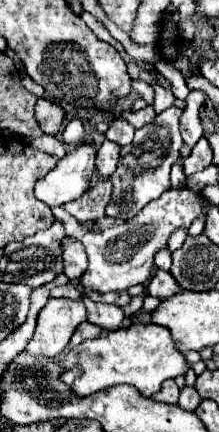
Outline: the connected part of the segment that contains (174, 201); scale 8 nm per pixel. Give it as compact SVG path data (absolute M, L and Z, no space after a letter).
M170 188L166 190L156 202L150 202L140 210L134 218L130 218L122 226L106 228L100 232L82 231L78 220L68 214L62 207L51 208L54 217L64 223L66 232L74 239L82 242L90 266L80 278L82 286L88 286L92 290L100 292L120 292L134 284L144 284L154 266L154 254L168 246L168 238L174 230L190 228L190 224L202 214L202 196L198 192L192 192L190 188Z

